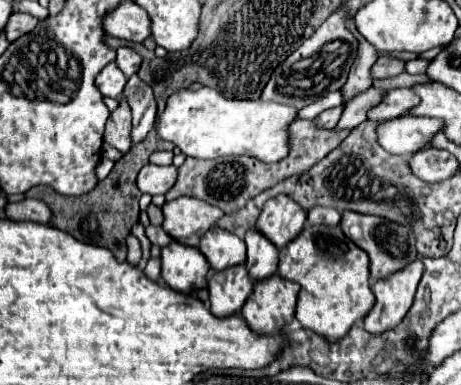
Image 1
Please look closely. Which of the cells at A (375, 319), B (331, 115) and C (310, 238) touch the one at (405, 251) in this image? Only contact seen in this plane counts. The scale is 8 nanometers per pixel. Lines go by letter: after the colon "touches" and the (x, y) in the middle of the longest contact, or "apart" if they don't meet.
A: touches (395, 271)
B: apart
C: touches (358, 247)

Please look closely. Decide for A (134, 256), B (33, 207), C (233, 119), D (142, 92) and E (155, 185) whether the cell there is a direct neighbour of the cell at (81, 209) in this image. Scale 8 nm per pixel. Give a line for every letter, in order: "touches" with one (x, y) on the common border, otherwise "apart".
A: touches (127, 246)
B: touches (44, 203)
C: touches (162, 138)
D: touches (145, 137)
E: touches (137, 177)

